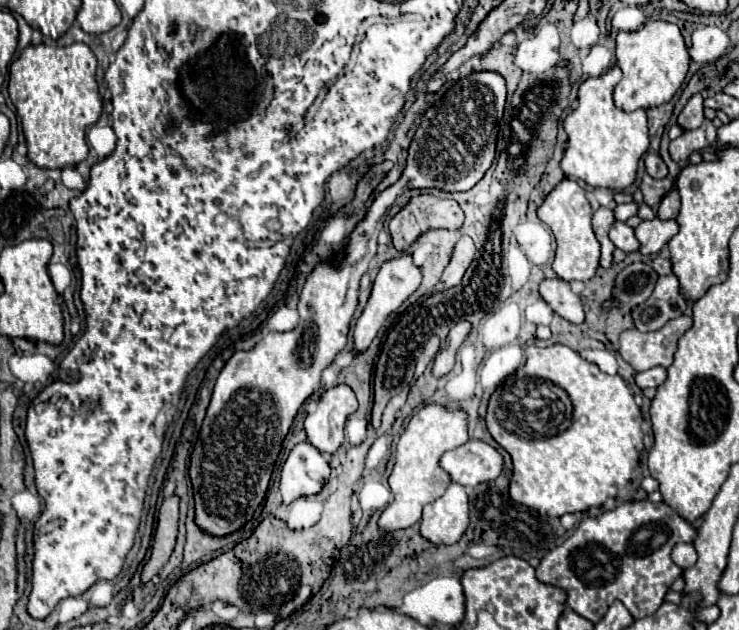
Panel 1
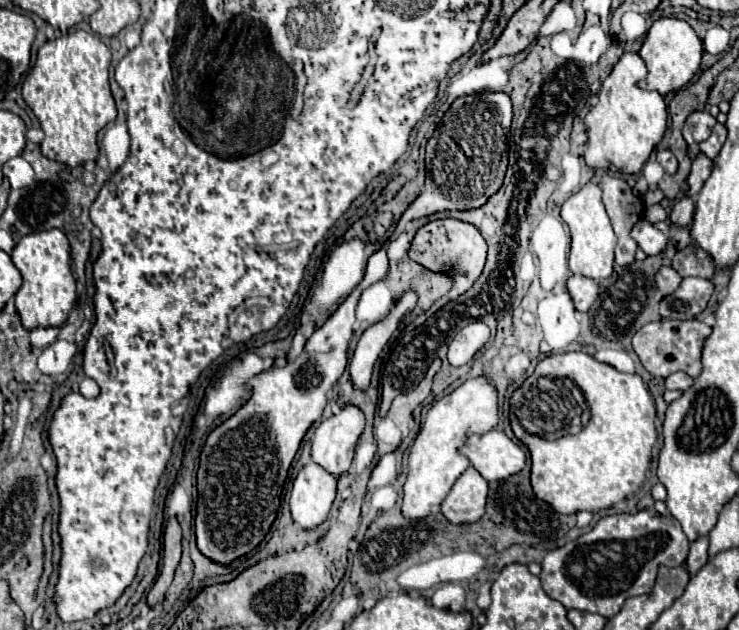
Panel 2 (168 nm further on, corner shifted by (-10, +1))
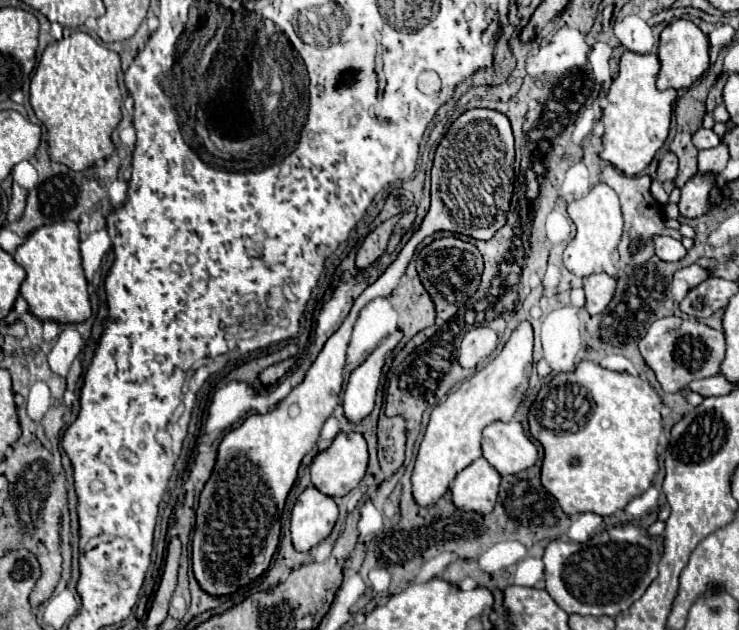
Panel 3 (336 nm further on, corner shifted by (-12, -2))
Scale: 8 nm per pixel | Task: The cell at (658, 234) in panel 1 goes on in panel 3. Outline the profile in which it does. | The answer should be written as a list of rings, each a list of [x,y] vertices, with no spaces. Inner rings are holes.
[[[704,175],[700,179],[700,183],[696,183],[694,179],[690,179],[684,187],[682,187],[682,197],[678,201],[680,207],[680,215],[690,219],[690,217],[700,217],[708,211],[708,193],[710,187],[714,183],[714,175]]]

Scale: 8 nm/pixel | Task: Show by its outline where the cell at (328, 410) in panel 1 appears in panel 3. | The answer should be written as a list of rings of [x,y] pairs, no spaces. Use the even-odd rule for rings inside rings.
[[[340,431],[332,439],[332,443],[316,455],[316,459],[310,467],[312,485],[316,485],[322,493],[328,493],[330,497],[346,495],[348,491],[352,491],[360,483],[360,479],[366,473],[366,465],[368,465],[368,451],[366,451],[366,439],[362,437],[362,433]]]

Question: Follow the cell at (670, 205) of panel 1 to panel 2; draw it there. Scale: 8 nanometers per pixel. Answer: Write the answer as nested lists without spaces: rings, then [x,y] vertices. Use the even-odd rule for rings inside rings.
[[[698,152],[694,158],[694,164],[692,164],[692,172],[688,176],[688,184],[690,184],[688,196],[696,196],[700,192],[704,180],[710,176],[710,170],[712,170],[712,160],[706,158],[706,154]]]

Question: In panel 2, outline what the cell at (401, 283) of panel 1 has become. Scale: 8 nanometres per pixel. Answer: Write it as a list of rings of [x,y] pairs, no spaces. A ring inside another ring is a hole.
[[[414,292],[404,294],[402,302],[398,302],[382,322],[370,326],[362,334],[362,338],[360,338],[356,350],[354,350],[354,356],[350,360],[350,368],[348,368],[350,370],[350,380],[352,380],[356,390],[362,390],[362,392],[368,390],[374,362],[378,360],[382,348],[386,346],[386,342],[390,340],[390,336],[398,328],[400,320],[408,312],[412,312],[414,306],[416,306],[416,294]]]

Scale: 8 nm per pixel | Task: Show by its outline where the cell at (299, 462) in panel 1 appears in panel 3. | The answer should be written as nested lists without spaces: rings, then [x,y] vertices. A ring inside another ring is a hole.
[[[308,485],[292,509],[292,543],[298,551],[308,551],[326,539],[336,523],[338,505],[334,497]]]

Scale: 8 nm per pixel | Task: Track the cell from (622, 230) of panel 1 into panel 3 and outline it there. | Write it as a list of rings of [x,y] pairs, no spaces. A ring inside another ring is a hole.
[[[654,235],[652,241],[654,241],[656,255],[658,255],[662,261],[680,261],[680,259],[686,255],[686,247],[684,247],[678,239],[674,239],[674,237]]]

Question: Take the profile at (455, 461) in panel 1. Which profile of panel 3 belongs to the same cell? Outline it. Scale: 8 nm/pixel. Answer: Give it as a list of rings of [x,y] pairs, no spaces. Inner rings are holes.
[[[520,421],[492,423],[482,431],[482,457],[504,477],[532,467],[538,451]]]

